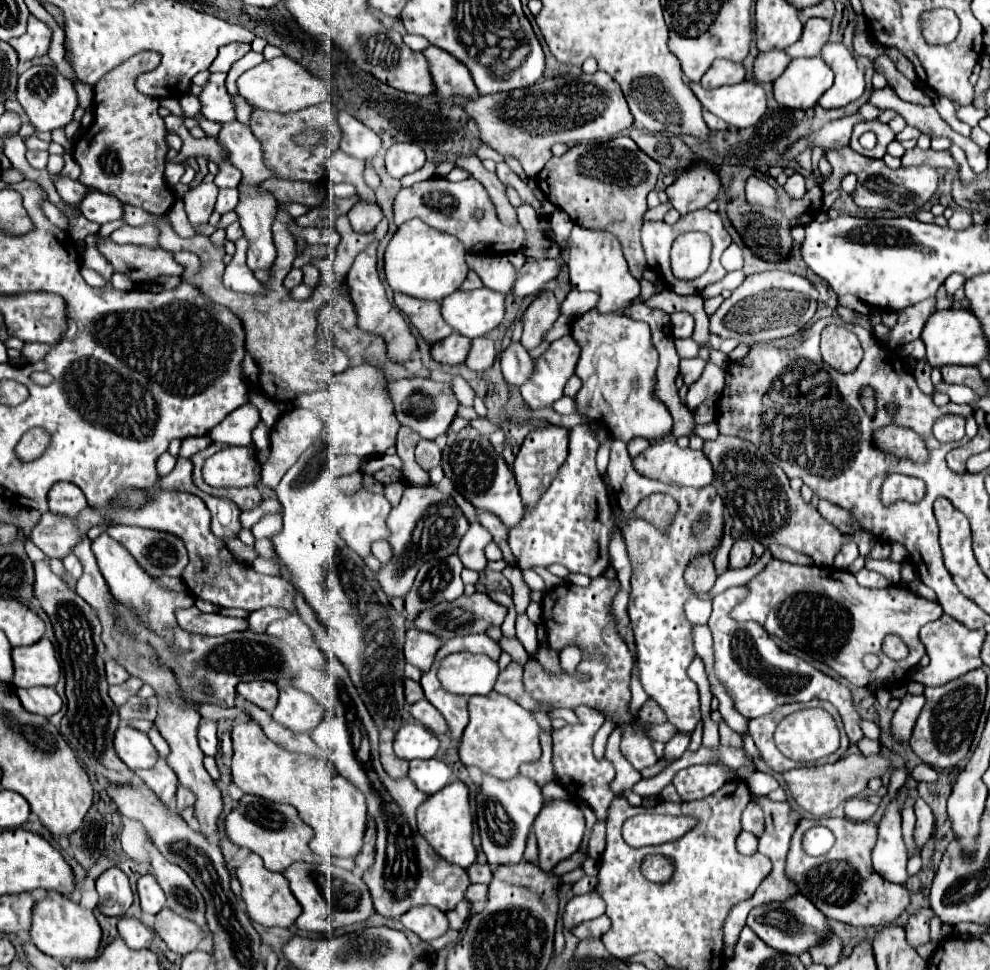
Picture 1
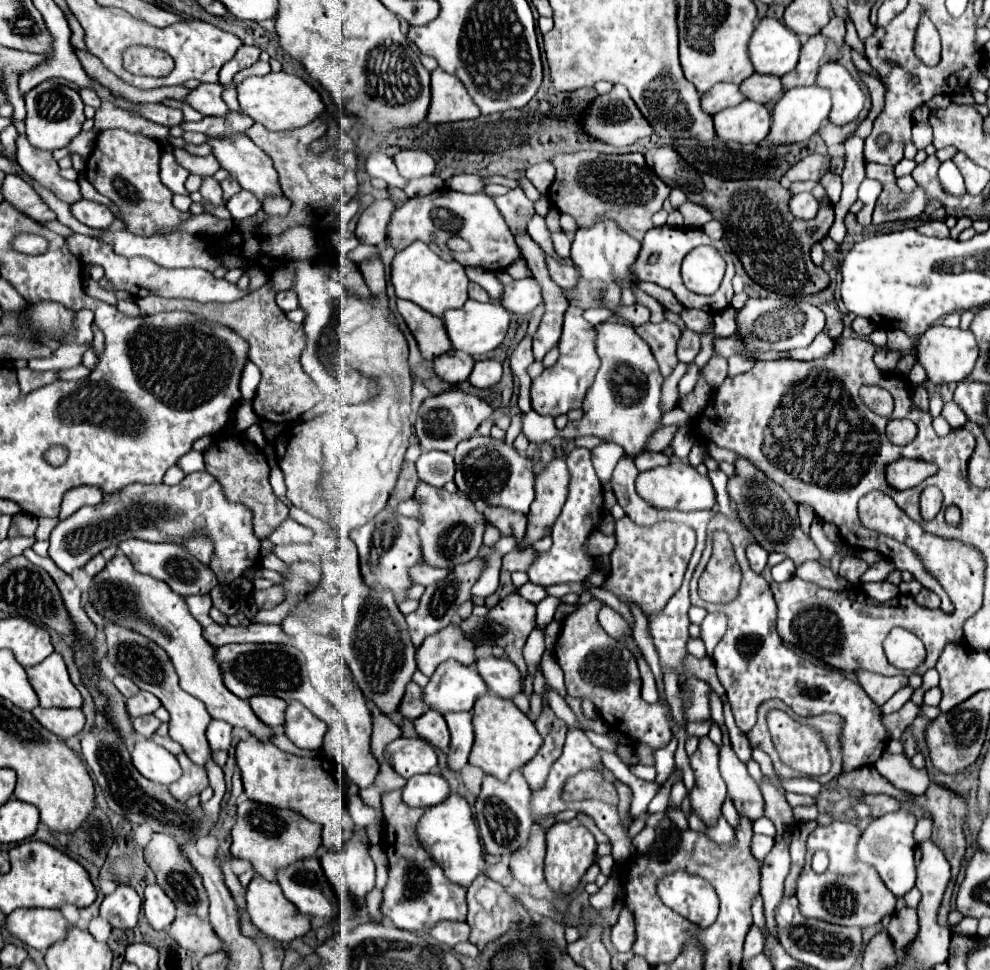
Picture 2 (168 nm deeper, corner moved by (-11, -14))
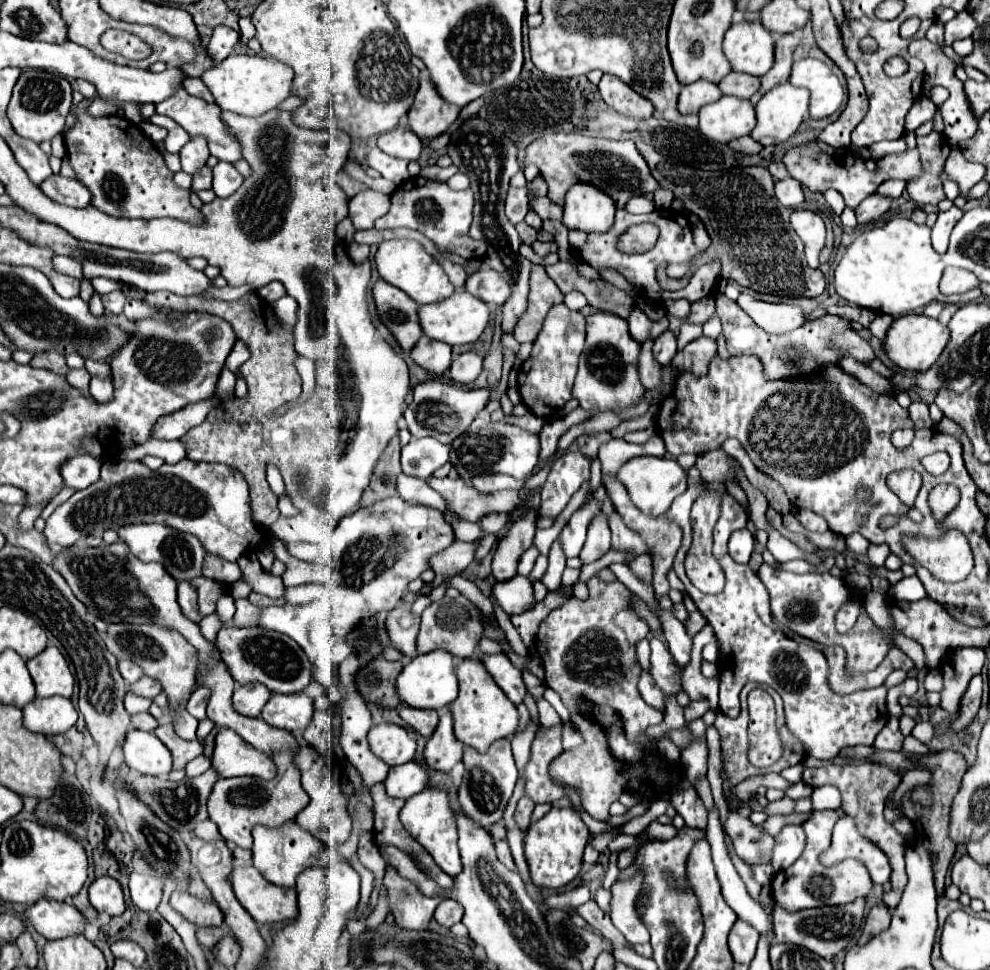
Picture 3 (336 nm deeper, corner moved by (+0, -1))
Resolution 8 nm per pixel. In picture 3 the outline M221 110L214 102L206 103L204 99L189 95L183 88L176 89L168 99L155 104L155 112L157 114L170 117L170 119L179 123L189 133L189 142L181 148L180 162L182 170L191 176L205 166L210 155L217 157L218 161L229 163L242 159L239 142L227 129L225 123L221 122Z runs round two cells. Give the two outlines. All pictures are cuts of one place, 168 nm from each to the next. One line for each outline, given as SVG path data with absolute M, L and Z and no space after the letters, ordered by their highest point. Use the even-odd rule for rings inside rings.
M178 88L168 99L155 104L155 112L159 115L166 115L176 123L179 123L190 136L203 135L207 139L210 155L217 157L218 161L233 163L242 159L241 146L233 134L227 129L225 123L221 122L219 108L214 102L206 103L204 99L189 95L183 88Z
M203 135L190 136L180 152L182 170L193 176L205 166L210 157L207 139Z

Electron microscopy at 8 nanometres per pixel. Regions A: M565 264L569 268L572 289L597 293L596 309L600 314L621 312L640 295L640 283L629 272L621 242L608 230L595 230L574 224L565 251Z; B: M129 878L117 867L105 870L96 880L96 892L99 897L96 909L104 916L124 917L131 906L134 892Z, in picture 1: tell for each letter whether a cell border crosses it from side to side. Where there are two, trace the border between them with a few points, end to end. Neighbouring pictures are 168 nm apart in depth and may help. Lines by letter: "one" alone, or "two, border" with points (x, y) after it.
A: one
B: one

